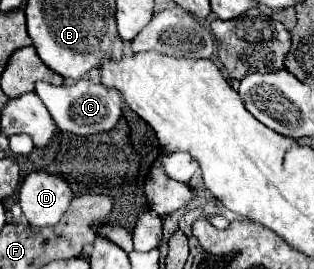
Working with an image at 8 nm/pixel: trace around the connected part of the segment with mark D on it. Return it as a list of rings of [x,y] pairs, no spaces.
[[[43,171],[25,177],[19,189],[19,205],[25,219],[35,227],[55,225],[73,199],[65,179]]]

